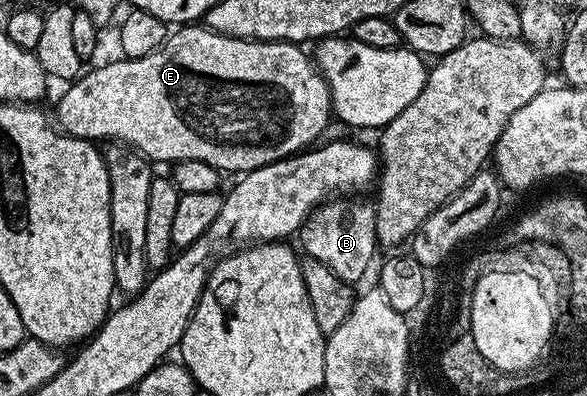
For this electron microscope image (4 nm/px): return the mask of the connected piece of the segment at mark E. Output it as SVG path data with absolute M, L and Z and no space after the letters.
M185 24L180 28L174 29L177 30L168 35L162 46L160 46L155 52L151 52L147 56L142 58L131 58L128 60L120 60L121 62L109 62L106 66L97 66L94 70L86 69L82 73L81 77L68 83L64 87L65 90L61 94L61 99L57 102L57 118L55 114L55 122L58 127L64 133L69 134L72 138L87 138L90 140L98 140L97 138L111 138L107 140L112 140L117 144L124 144L126 147L135 148L136 153L141 155L142 158L148 160L150 163L156 164L156 162L169 162L168 164L176 164L178 162L202 162L203 164L211 164L217 171L226 172L225 170L237 170L236 172L248 172L251 170L258 170L263 168L267 164L272 162L277 162L281 158L287 158L294 154L300 154L306 148L312 147L314 143L318 141L317 137L324 132L325 129L329 126L329 118L331 122L331 111L333 108L333 101L329 95L329 86L325 83L325 78L322 76L320 70L317 68L316 61L312 57L309 58L304 54L302 47L296 42L256 42L254 38L236 38L235 36L227 36L226 34L220 34L214 30L210 30L208 26L204 24Z

